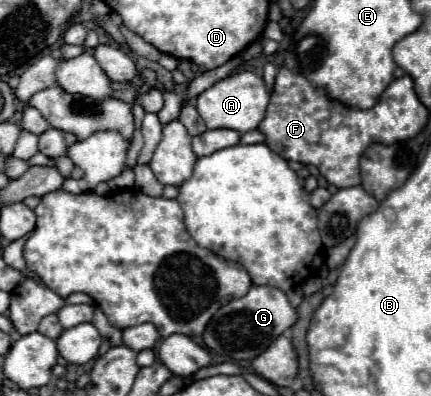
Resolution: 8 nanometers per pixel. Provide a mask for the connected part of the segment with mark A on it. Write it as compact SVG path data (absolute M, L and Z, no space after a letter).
M240 71L240 73L232 73L230 77L218 81L216 85L200 93L196 109L208 129L234 129L238 133L246 133L256 129L262 123L268 107L268 99L270 95L264 87L262 77L250 71Z

